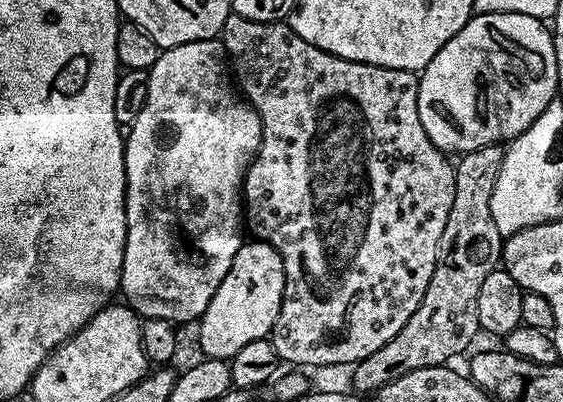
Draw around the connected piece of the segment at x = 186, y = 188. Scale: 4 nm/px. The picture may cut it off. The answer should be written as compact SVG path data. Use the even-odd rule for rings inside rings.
M220 39L187 42L183 46L166 48L158 55L155 66L150 68L149 85L147 86L147 102L143 110L139 110L139 118L128 129L125 141L125 213L127 214L127 238L125 253L121 267L120 291L125 292L124 299L138 316L150 320L163 318L170 320L174 326L182 326L190 320L196 322L207 310L207 302L215 298L215 290L219 290L219 282L227 278L227 270L231 270L231 262L240 250L243 237L243 189L245 173L253 165L253 159L261 145L261 119L248 100L239 95L230 73L227 71L225 45Z

